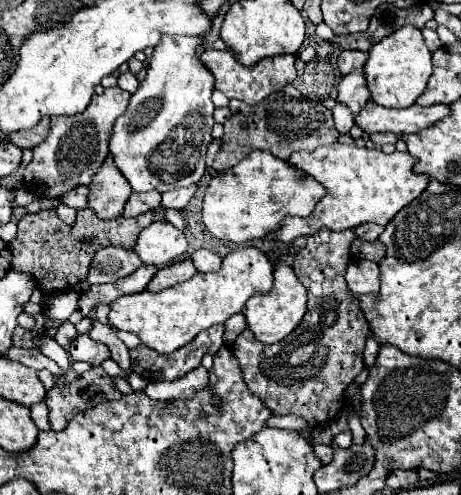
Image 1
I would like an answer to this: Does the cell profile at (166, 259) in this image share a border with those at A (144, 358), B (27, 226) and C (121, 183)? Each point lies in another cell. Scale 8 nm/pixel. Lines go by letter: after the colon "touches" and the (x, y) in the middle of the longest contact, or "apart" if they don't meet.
A: apart
B: touches (145, 227)
C: apart

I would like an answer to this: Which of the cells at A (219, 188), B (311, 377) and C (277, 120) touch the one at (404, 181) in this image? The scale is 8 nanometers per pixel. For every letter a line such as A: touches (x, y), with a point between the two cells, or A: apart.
A: touches (315, 204)
B: touches (330, 230)
C: touches (313, 150)

